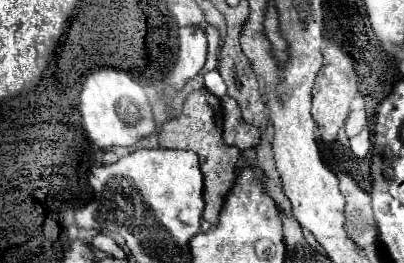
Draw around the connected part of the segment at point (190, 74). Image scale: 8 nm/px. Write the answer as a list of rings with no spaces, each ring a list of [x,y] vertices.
[[[198,26],[180,28],[178,40],[180,40],[178,62],[166,76],[166,82],[176,80],[176,92],[182,90],[182,86],[202,70],[206,60],[206,50],[208,50],[206,32]]]

